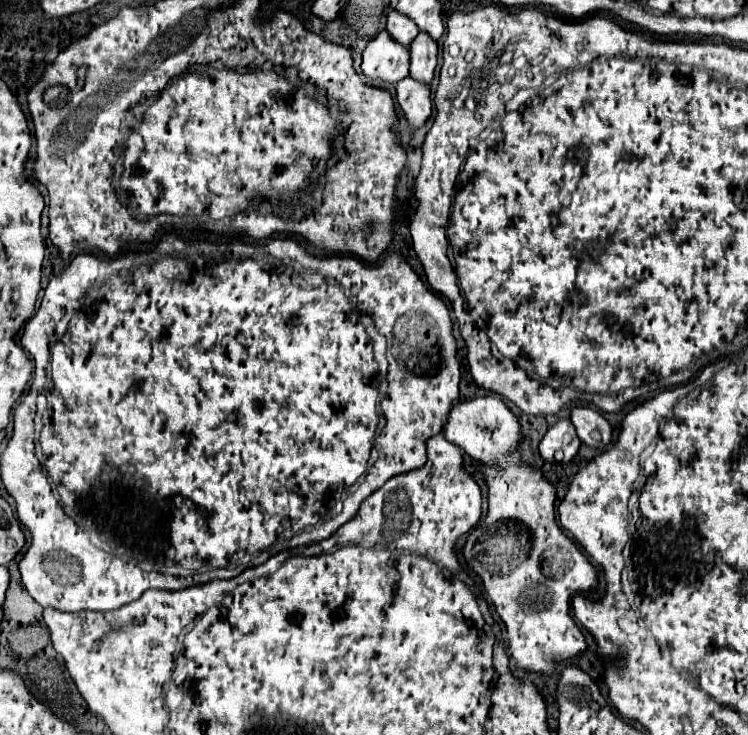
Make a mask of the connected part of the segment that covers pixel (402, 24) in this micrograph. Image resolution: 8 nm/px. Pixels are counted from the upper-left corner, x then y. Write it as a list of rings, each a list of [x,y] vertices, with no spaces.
[[[395,9],[387,15],[387,31],[389,31],[389,35],[393,35],[393,39],[397,39],[399,43],[405,43],[405,45],[409,45],[419,33],[413,19],[407,19],[407,15],[401,15]]]

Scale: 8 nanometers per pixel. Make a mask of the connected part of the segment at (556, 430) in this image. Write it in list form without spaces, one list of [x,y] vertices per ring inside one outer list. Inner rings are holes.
[[[557,419],[555,425],[549,427],[545,437],[541,439],[539,455],[541,455],[543,461],[567,465],[577,455],[579,445],[581,445],[581,441],[579,441],[579,437],[575,433],[573,423],[569,423],[569,419]],[[557,449],[561,449],[565,453],[565,457],[561,461],[553,461],[553,455],[555,455]]]

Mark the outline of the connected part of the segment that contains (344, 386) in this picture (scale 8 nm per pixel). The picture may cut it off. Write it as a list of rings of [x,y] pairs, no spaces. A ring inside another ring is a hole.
[[[165,235],[165,237],[163,237],[163,239],[161,239],[161,241],[159,241],[159,243],[157,243],[157,247],[177,247],[177,251],[175,251],[175,255],[157,255],[157,259],[145,259],[145,255],[153,255],[153,251],[149,251],[149,253],[125,253],[125,255],[123,255],[123,257],[121,257],[121,259],[117,259],[117,261],[113,261],[113,263],[103,263],[103,261],[99,261],[99,259],[97,259],[97,257],[91,257],[91,255],[79,255],[79,257],[75,257],[75,259],[73,259],[73,261],[71,261],[71,263],[69,263],[69,265],[67,265],[67,267],[65,267],[65,271],[63,271],[63,273],[61,273],[61,275],[57,275],[57,277],[53,277],[53,279],[51,279],[51,281],[49,281],[49,285],[47,285],[47,289],[45,289],[45,297],[43,297],[43,301],[41,301],[41,307],[39,307],[39,309],[37,309],[37,313],[35,313],[35,315],[33,315],[33,319],[29,319],[29,321],[27,321],[27,325],[25,325],[25,333],[23,333],[23,345],[25,345],[25,351],[27,351],[27,353],[29,353],[29,355],[31,355],[31,359],[33,359],[33,361],[34,361],[34,366],[35,366],[35,371],[34,371],[34,375],[33,375],[33,381],[31,381],[31,385],[30,385],[30,387],[29,387],[29,391],[28,391],[28,392],[27,392],[27,395],[24,395],[24,396],[23,396],[23,397],[22,397],[22,398],[21,398],[21,403],[19,403],[19,405],[17,405],[17,409],[15,409],[15,417],[13,417],[13,423],[15,423],[15,425],[13,425],[13,427],[15,427],[15,429],[13,429],[13,437],[11,437],[11,439],[9,439],[9,445],[7,445],[7,449],[5,449],[5,451],[3,451],[3,455],[1,455],[1,479],[3,479],[3,485],[5,485],[5,489],[7,489],[7,491],[9,491],[9,495],[11,495],[11,497],[13,497],[13,499],[15,499],[15,503],[17,503],[17,515],[19,515],[19,519],[21,519],[21,521],[23,521],[23,527],[25,527],[25,529],[27,529],[27,535],[29,535],[29,539],[31,539],[31,547],[29,547],[29,549],[27,549],[27,551],[25,551],[25,555],[23,555],[23,559],[21,559],[21,563],[19,563],[19,571],[21,571],[21,579],[23,579],[23,585],[25,585],[25,587],[27,587],[27,591],[29,591],[29,595],[31,595],[31,597],[33,597],[33,599],[35,599],[35,601],[37,601],[37,603],[39,603],[39,605],[41,605],[41,607],[53,607],[53,609],[59,609],[59,611],[81,611],[81,609],[95,609],[95,611],[109,611],[109,609],[119,609],[119,607],[121,607],[121,605],[127,605],[127,603],[131,603],[131,601],[137,601],[137,599],[139,599],[139,597],[141,597],[141,595],[143,595],[143,591],[147,591],[147,589],[167,589],[167,591],[179,591],[179,589],[185,589],[185,587],[191,587],[191,585],[199,585],[199,583],[205,583],[205,581],[209,581],[209,579],[219,579],[219,577],[221,577],[221,579],[225,579],[225,577],[227,577],[227,579],[229,579],[229,577],[235,577],[235,575],[239,575],[239,573],[241,573],[241,571],[245,571],[245,569],[247,569],[247,567],[253,567],[253,565],[259,565],[259,563],[261,563],[261,561],[265,561],[265,559],[267,559],[267,557],[269,557],[269,555],[273,555],[273,553],[275,553],[275,551],[279,551],[279,549],[291,549],[291,547],[297,547],[297,545],[309,545],[309,543],[315,543],[315,541],[321,541],[321,539],[327,539],[327,537],[329,537],[329,535],[331,535],[331,533],[333,533],[333,531],[335,531],[335,529],[337,529],[337,527],[339,527],[339,525],[343,525],[343,523],[345,523],[345,521],[349,521],[349,519],[353,519],[353,517],[355,517],[355,513],[357,513],[357,511],[359,511],[359,505],[361,505],[361,503],[363,503],[363,501],[365,501],[365,499],[367,499],[367,497],[369,497],[369,495],[371,495],[371,493],[373,493],[373,491],[377,491],[377,489],[379,489],[379,487],[381,487],[381,485],[383,485],[383,483],[385,483],[385,481],[387,481],[387,479],[389,479],[389,477],[393,477],[393,475],[397,475],[397,473],[405,473],[405,471],[411,471],[411,469],[415,469],[415,467],[421,467],[421,465],[423,465],[423,463],[425,463],[425,459],[427,459],[427,457],[425,457],[425,439],[429,439],[429,437],[431,437],[431,435],[435,435],[435,433],[439,433],[439,431],[441,431],[441,425],[443,425],[443,423],[445,423],[445,417],[447,417],[447,413],[449,413],[449,411],[451,411],[451,405],[453,405],[453,401],[455,401],[455,399],[457,399],[457,397],[459,397],[459,379],[461,379],[461,365],[459,365],[459,361],[457,361],[457,345],[455,345],[455,339],[453,339],[453,335],[451,335],[451,317],[449,317],[449,309],[447,309],[447,305],[445,305],[445,303],[443,303],[443,301],[441,301],[441,299],[439,299],[439,297],[437,297],[437,295],[435,295],[435,293],[431,293],[431,291],[429,291],[429,289],[427,289],[427,287],[425,287],[425,285],[423,285],[423,281],[421,281],[421,279],[419,279],[419,275],[417,275],[417,273],[415,273],[415,271],[413,271],[413,269],[411,269],[411,265],[409,265],[409,263],[407,263],[407,261],[403,261],[403,259],[401,259],[401,257],[397,257],[397,255],[387,255],[387,257],[385,257],[385,259],[383,259],[383,263],[377,263],[377,265],[369,265],[369,263],[365,263],[365,261],[361,261],[361,259],[357,259],[357,257],[351,257],[351,255],[343,255],[343,259],[315,259],[315,257],[311,257],[311,255],[309,255],[309,253],[307,253],[307,251],[305,251],[305,249],[303,249],[303,247],[301,247],[301,245],[299,245],[299,243],[295,243],[295,241],[269,241],[269,245],[245,245],[245,243],[229,243],[229,245],[227,245],[227,243],[221,243],[221,245],[205,245],[205,243],[203,243],[203,241],[201,241],[201,243],[199,243],[199,241],[197,241],[197,243],[185,243],[185,241],[183,241],[183,239],[179,239],[179,237],[175,237],[175,235]],[[361,313],[365,313],[365,315],[371,315],[371,317],[373,317],[373,321],[375,321],[375,327],[377,327],[377,331],[379,331],[379,333],[381,333],[381,335],[385,335],[385,337],[387,337],[387,359],[389,359],[389,373],[387,373],[387,381],[389,381],[389,387],[387,387],[387,393],[385,393],[385,397],[383,397],[383,401],[381,401],[381,411],[383,411],[383,415],[385,415],[385,421],[387,421],[387,423],[385,423],[385,427],[383,427],[383,433],[381,433],[381,435],[379,435],[379,437],[377,437],[377,439],[375,439],[375,427],[377,427],[377,421],[379,421],[379,409],[377,409],[377,401],[379,401],[379,393],[377,393],[377,383],[375,383],[375,373],[377,373],[377,361],[375,361],[375,359],[373,359],[373,349],[371,349],[371,341],[369,341],[369,339],[367,339],[367,335],[365,335],[365,333],[363,333],[363,325],[361,325],[361,323],[359,323],[359,317],[361,317]],[[49,361],[51,361],[51,379],[53,379],[53,387],[51,387],[51,389],[49,389],[49,393],[47,393],[47,409],[45,409],[45,413],[43,413],[43,429],[41,429],[41,439],[39,439],[39,441],[41,441],[41,447],[43,447],[43,457],[45,457],[45,471],[43,471],[43,469],[41,469],[41,465],[37,465],[37,453],[35,453],[35,431],[33,431],[33,425],[35,425],[35,416],[36,416],[36,412],[37,412],[37,404],[36,404],[36,401],[37,401],[37,396],[38,396],[38,393],[39,393],[39,390],[41,390],[41,389],[42,389],[42,388],[43,388],[43,387],[44,387],[44,384],[45,384],[45,382],[46,382],[46,374],[45,374],[45,368],[46,368],[46,367],[47,367],[47,363],[49,363]],[[373,441],[375,441],[375,449],[377,449],[377,461],[375,461],[375,463],[373,463],[373,467],[371,467],[371,469],[369,469],[369,471],[367,471],[367,473],[365,473],[365,465],[367,465],[367,459],[369,459],[369,453],[371,453],[371,447],[373,447]],[[363,473],[365,473],[365,479],[363,479],[363,483],[359,483],[359,487],[357,487],[357,491],[353,491],[353,493],[351,493],[351,491],[349,491],[349,493],[347,493],[347,497],[345,497],[345,495],[343,495],[343,493],[345,493],[345,491],[347,491],[347,487],[349,487],[349,485],[353,485],[353,483],[355,483],[355,481],[357,481],[357,479],[359,479],[359,477],[361,477],[361,475],[363,475]],[[47,477],[51,477],[51,479],[53,479],[53,481],[55,481],[55,483],[57,483],[57,489],[59,489],[59,495],[61,495],[61,499],[63,499],[63,503],[65,503],[65,505],[67,505],[67,507],[71,507],[71,509],[73,509],[73,511],[69,511],[69,515],[71,515],[71,519],[69,519],[69,517],[67,517],[67,515],[65,515],[65,511],[63,511],[63,509],[61,509],[61,505],[59,505],[59,503],[57,503],[57,501],[55,501],[55,497],[53,497],[53,493],[51,493],[51,487],[49,487],[49,481],[47,481]],[[89,537],[91,537],[91,539],[93,539],[93,541],[95,541],[95,543],[109,543],[109,547],[111,547],[111,551],[109,551],[109,553],[111,553],[111,555],[109,555],[109,553],[105,553],[105,551],[99,551],[99,549],[97,549],[97,547],[95,547],[95,545],[93,545],[93,543],[91,543],[91,541],[89,541]]]

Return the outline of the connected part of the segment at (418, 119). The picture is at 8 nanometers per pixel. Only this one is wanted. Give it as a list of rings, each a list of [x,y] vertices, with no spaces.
[[[405,77],[397,83],[395,87],[395,95],[397,95],[397,103],[403,109],[403,113],[407,115],[409,123],[413,125],[413,129],[419,129],[431,115],[431,91],[429,91],[429,83],[417,81],[413,77]]]

